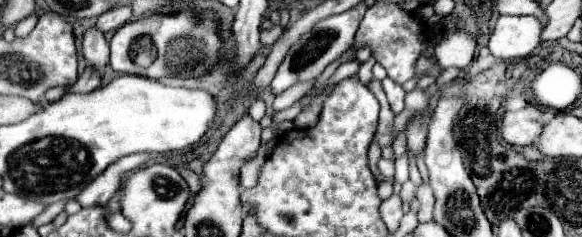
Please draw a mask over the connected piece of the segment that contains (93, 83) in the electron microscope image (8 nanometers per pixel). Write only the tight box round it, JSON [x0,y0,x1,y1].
[72,68,100,92]

